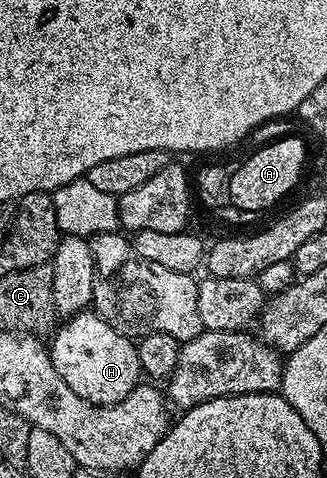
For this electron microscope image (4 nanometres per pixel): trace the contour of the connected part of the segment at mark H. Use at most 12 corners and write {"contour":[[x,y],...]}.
{"contour":[[91,309],[50,336],[61,381],[99,407],[139,386],[139,348]]}

